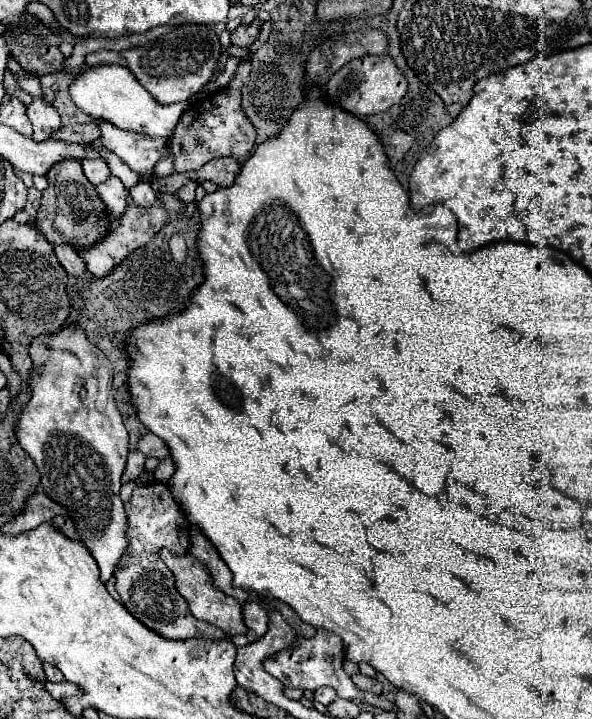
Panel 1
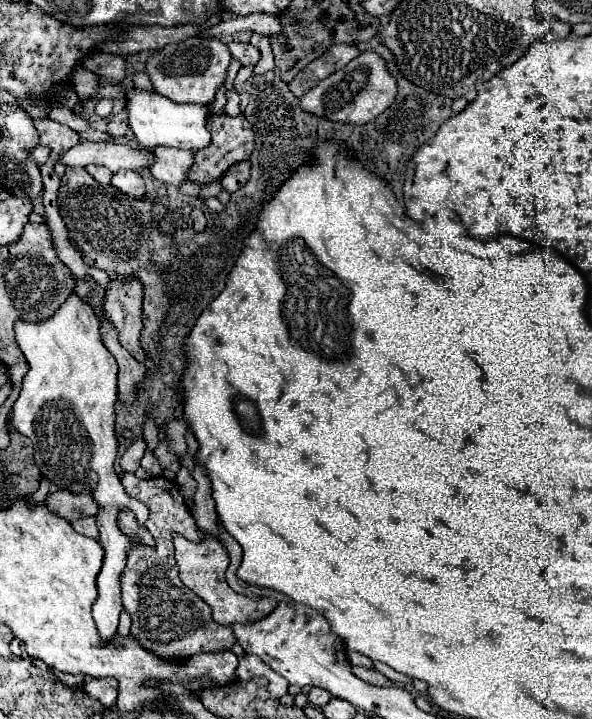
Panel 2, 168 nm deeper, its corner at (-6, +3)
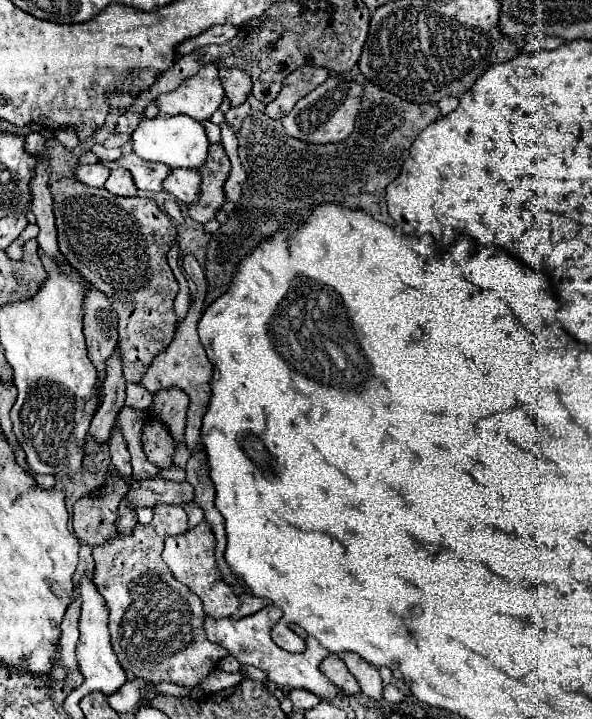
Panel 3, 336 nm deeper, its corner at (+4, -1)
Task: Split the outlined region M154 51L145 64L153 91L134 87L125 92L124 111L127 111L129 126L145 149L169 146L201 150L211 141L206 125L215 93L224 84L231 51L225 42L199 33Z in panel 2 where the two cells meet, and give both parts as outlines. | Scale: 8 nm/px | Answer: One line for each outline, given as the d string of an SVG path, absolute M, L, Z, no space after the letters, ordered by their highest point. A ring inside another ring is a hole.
M197 35L183 41L166 44L154 50L145 64L146 74L156 94L172 102L212 105L218 88L224 84L232 55L225 42L216 37Z
M137 87L125 92L125 100L124 111L127 111L129 126L143 148L169 146L197 151L210 144L211 135L206 127L210 105L172 102L169 98L156 94L155 91Z

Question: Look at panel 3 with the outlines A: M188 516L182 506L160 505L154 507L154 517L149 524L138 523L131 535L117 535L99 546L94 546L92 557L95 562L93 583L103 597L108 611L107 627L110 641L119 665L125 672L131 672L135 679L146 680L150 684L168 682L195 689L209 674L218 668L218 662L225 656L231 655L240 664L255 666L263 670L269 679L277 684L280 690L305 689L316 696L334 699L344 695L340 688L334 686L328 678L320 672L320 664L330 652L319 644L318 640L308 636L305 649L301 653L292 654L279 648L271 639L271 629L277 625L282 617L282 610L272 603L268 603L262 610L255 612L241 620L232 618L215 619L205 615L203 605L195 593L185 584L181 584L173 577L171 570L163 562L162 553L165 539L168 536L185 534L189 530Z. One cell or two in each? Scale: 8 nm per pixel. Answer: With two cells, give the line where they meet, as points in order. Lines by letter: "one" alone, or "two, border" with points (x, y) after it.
A: two, border (206, 615), (202, 619), (202, 628), (205, 635), (211, 641), (224, 647), (229, 654)

